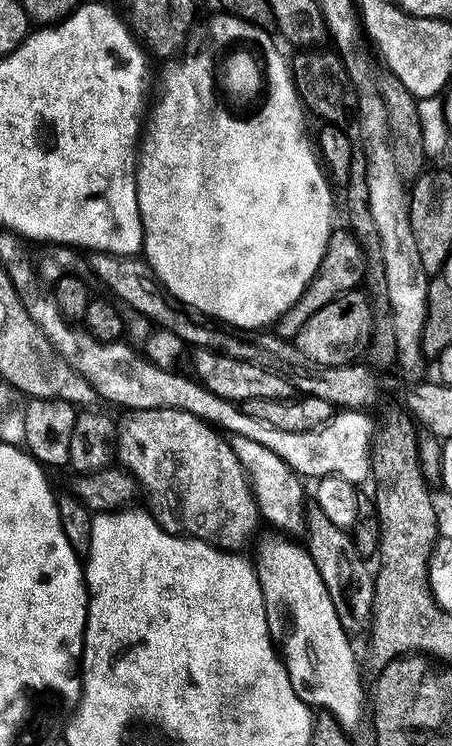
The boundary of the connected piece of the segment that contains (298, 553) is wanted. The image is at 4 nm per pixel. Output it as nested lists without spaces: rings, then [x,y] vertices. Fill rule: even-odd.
[[[271,535],[257,546],[254,567],[262,586],[272,641],[290,673],[290,682],[309,708],[334,717],[345,730],[356,728],[364,720],[366,688],[364,692],[360,664],[352,649],[353,637],[342,626],[330,590],[326,590],[307,547],[283,535]]]

